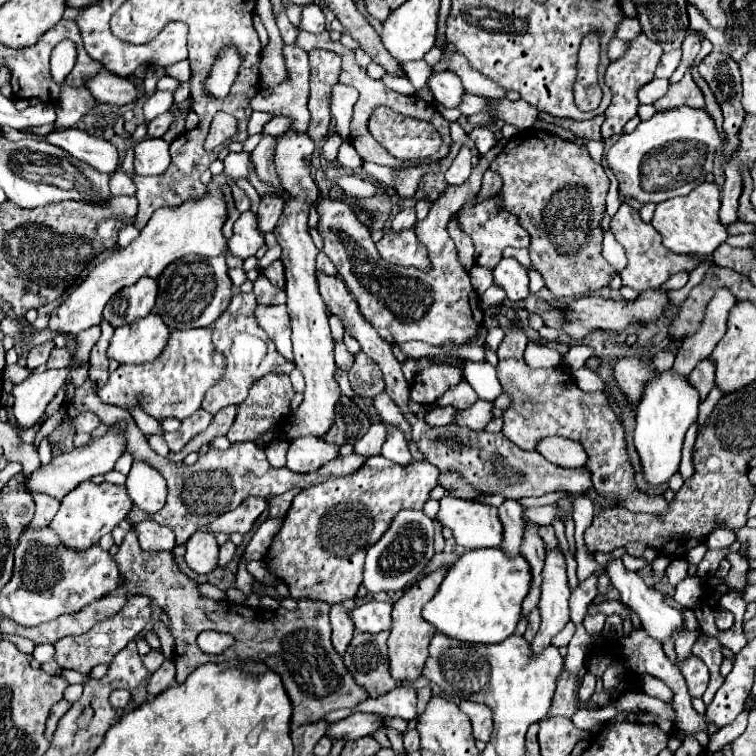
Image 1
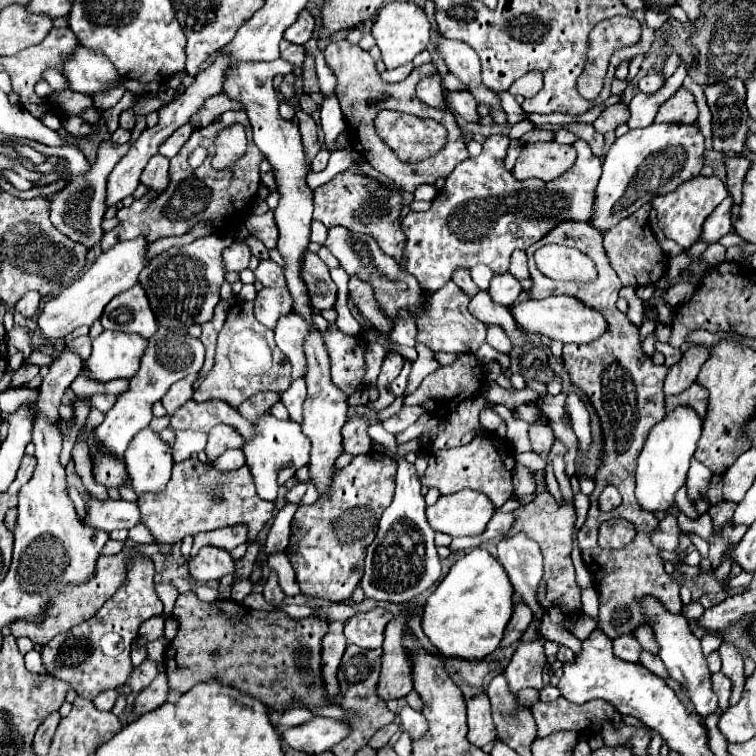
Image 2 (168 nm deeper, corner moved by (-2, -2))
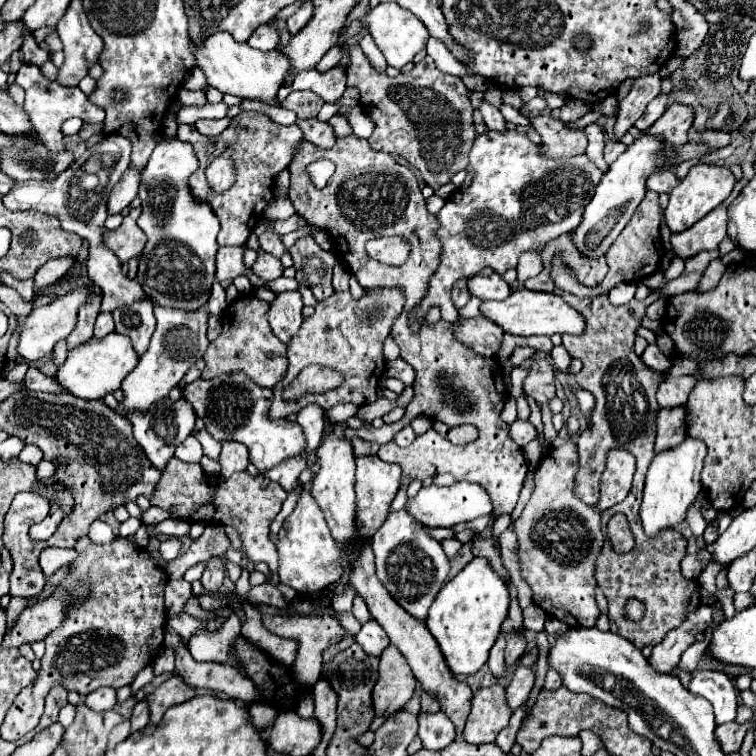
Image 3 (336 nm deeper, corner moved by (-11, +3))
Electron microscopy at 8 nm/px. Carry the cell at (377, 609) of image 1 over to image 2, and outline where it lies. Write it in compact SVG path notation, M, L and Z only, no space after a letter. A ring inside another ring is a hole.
M378 606L372 612L362 612L346 620L344 634L350 644L356 644L362 650L374 650L382 646L382 636L386 624L392 620L392 612Z

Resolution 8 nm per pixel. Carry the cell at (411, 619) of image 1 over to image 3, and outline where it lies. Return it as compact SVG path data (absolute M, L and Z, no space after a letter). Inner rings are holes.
M389 645L381 653L379 679L373 687L375 713L389 715L397 709L403 709L403 705L413 697L415 687L417 681L405 657L399 653L399 649L395 649L395 645Z

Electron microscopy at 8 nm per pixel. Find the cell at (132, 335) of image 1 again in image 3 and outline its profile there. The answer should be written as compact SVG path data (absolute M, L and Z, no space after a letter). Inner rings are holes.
M109 333L103 339L89 339L79 349L71 351L65 363L57 369L57 381L75 397L81 399L101 399L121 387L121 381L137 365L139 357L131 345L131 339L121 333Z

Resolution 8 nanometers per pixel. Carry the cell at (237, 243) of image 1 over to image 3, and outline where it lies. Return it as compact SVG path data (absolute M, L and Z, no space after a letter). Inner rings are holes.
M239 245L239 247L221 247L217 251L217 279L219 281L223 281L223 279L233 281L239 275L247 275L249 279L253 279L253 271L251 271L251 267L245 265L243 253L245 253L243 245Z

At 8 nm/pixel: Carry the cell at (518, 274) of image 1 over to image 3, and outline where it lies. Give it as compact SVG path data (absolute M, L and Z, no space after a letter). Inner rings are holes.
M493 273L491 277L475 275L467 281L467 287L469 287L471 295L475 295L479 299L497 299L497 301L507 299L513 291L511 285L499 273Z

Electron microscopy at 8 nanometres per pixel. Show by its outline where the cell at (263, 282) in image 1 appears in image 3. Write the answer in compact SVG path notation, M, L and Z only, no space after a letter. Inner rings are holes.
M299 291L277 293L277 297L271 301L269 323L275 337L279 337L283 343L287 343L301 327L303 321L301 309L303 309L303 299Z

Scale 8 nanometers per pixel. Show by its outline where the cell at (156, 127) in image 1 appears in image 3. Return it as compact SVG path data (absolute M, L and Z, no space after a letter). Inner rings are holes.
M129 167L123 177L119 179L119 183L113 187L109 201L107 201L107 211L109 215L113 213L121 213L125 207L129 207L129 203L137 197L139 191L139 177L141 177L141 169Z

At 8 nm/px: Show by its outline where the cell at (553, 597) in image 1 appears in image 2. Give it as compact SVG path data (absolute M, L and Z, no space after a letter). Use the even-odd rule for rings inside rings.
M546 640L536 642L520 642L510 664L504 670L504 676L508 680L508 688L516 694L522 688L544 688L542 682L542 670L546 666L546 656L542 652L542 644Z

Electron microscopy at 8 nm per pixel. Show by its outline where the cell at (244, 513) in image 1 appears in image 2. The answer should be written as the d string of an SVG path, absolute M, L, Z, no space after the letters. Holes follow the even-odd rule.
M228 526L226 530L212 530L206 534L196 534L190 558L194 558L202 546L216 546L230 552L238 544L244 544L244 542L246 542L246 526L234 526L234 528Z

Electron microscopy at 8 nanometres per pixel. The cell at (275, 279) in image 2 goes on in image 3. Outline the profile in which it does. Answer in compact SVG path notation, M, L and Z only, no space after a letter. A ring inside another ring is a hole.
M259 249L257 251L257 261L255 261L255 265L251 267L253 269L253 273L259 277L259 279L263 279L263 281L273 281L273 279L277 279L277 277L281 277L283 275L283 265L281 265L281 261L277 259L277 257L271 257L269 253L263 253L263 249Z

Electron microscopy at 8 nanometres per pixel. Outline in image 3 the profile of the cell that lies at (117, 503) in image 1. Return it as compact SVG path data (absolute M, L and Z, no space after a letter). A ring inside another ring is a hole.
M149 507L147 511L143 511L143 517L141 517L141 521L145 523L145 525L155 525L155 523L159 523L159 521L163 521L163 519L169 519L171 517L171 513L167 513L167 511L163 511L163 509L159 509L159 507Z

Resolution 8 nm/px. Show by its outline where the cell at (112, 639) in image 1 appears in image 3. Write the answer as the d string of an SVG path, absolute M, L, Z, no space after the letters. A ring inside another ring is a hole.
M83 537L75 549L79 557L71 563L73 569L61 585L65 585L81 605L71 609L63 625L45 637L47 649L37 679L17 695L1 725L1 737L7 741L17 741L37 727L43 701L53 685L63 685L81 697L105 685L119 689L131 685L137 673L153 663L163 649L167 623L163 593L167 573L151 563L143 547L135 547L123 537L109 545L95 545L89 537Z

